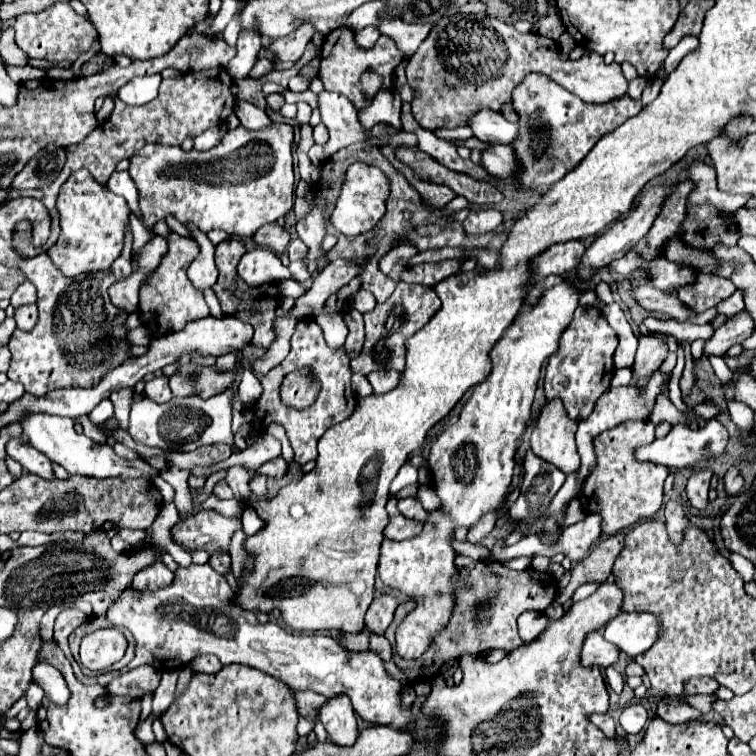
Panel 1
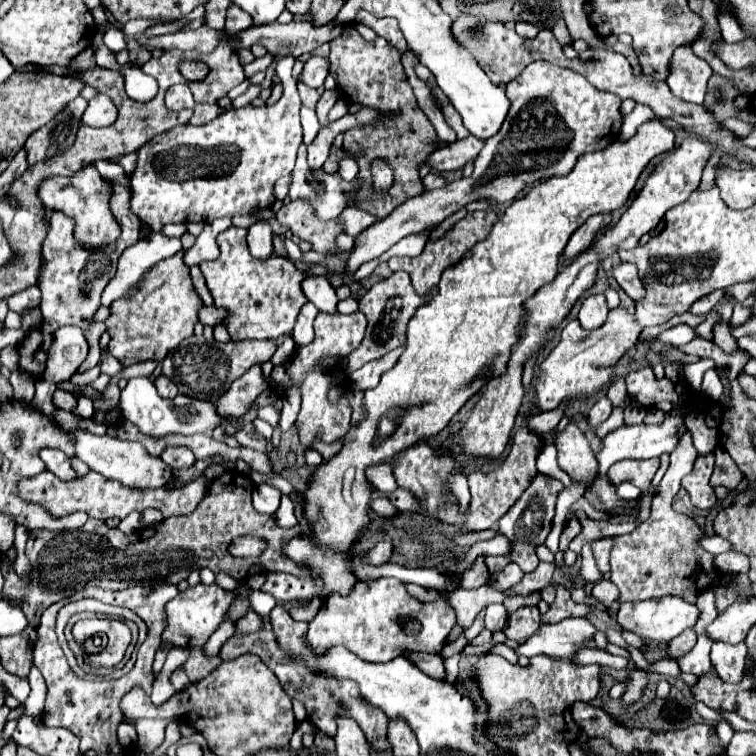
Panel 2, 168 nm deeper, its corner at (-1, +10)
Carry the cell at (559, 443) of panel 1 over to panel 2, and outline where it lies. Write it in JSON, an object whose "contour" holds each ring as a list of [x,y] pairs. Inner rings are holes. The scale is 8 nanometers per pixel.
{"contour":[[[573,421],[559,435],[547,433],[547,435],[543,435],[543,439],[545,439],[545,443],[557,445],[559,467],[565,473],[569,473],[569,477],[575,483],[581,483],[587,487],[593,485],[597,471],[599,471],[595,465],[595,455],[589,447],[587,437]]]}

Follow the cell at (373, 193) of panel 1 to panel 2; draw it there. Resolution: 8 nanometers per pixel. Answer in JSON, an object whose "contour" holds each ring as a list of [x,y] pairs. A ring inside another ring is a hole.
{"contour":[[[375,161],[373,167],[371,167],[371,173],[375,177],[375,187],[377,189],[389,189],[391,187],[391,181],[393,181],[393,171],[391,167],[385,163],[385,161]]]}

